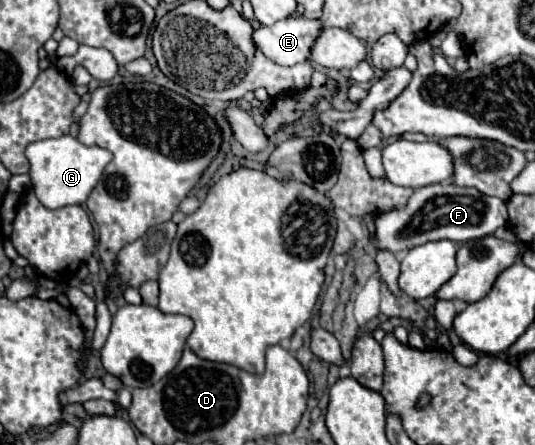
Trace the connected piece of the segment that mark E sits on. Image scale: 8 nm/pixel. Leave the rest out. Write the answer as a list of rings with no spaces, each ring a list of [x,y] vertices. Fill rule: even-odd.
[[[291,16],[287,20],[281,20],[273,26],[261,26],[255,30],[253,40],[255,46],[273,62],[281,64],[281,66],[293,66],[299,62],[305,62],[311,54],[311,46],[315,46],[315,38],[319,38],[323,30],[323,24],[319,20],[307,20],[303,16]]]

